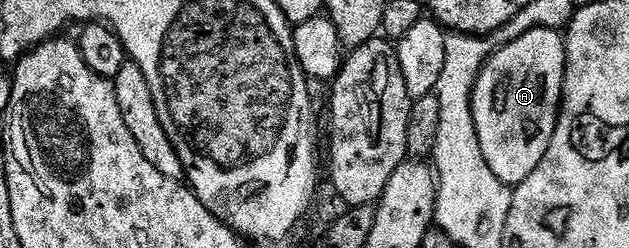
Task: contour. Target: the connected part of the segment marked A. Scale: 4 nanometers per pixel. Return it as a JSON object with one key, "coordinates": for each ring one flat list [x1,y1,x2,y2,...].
{"coordinates":[[535,28,530,30,530,34,522,34,522,38,510,42,510,46,502,46,502,50,495,52,485,64,472,95,474,126,478,130,486,166,490,166,490,170,494,170,496,177,504,184,518,185,530,178,534,170,538,170,554,138,556,122,560,118,560,101,564,98,564,71,567,61,564,36,555,28]]}

